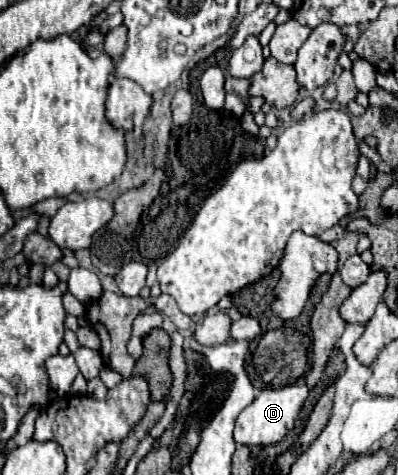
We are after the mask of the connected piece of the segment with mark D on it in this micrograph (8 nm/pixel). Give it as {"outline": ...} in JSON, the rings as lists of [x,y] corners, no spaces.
{"outline":[[[288,384],[282,388],[264,388],[252,404],[248,404],[240,416],[236,418],[236,428],[234,428],[234,442],[236,444],[246,444],[246,446],[268,446],[280,442],[286,432],[294,426],[294,420],[308,398],[308,388],[306,384]]]}

